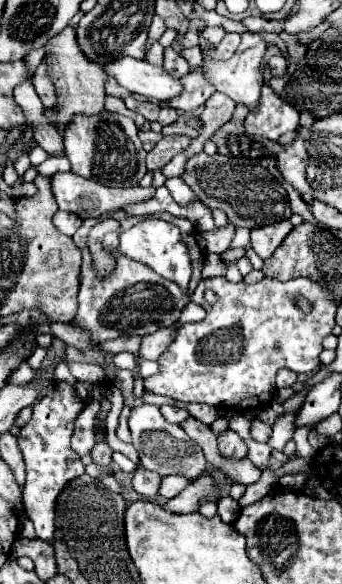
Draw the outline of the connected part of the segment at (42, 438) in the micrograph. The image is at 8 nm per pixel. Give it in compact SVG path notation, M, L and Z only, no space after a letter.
M64 381L56 383L56 389L48 391L36 405L32 405L32 419L22 427L22 455L26 461L26 485L22 487L22 503L24 511L34 523L36 537L52 543L56 533L56 497L68 481L84 475L84 465L80 457L70 447L70 437L74 433L74 423L82 409L86 407L84 401L76 397L76 389Z

